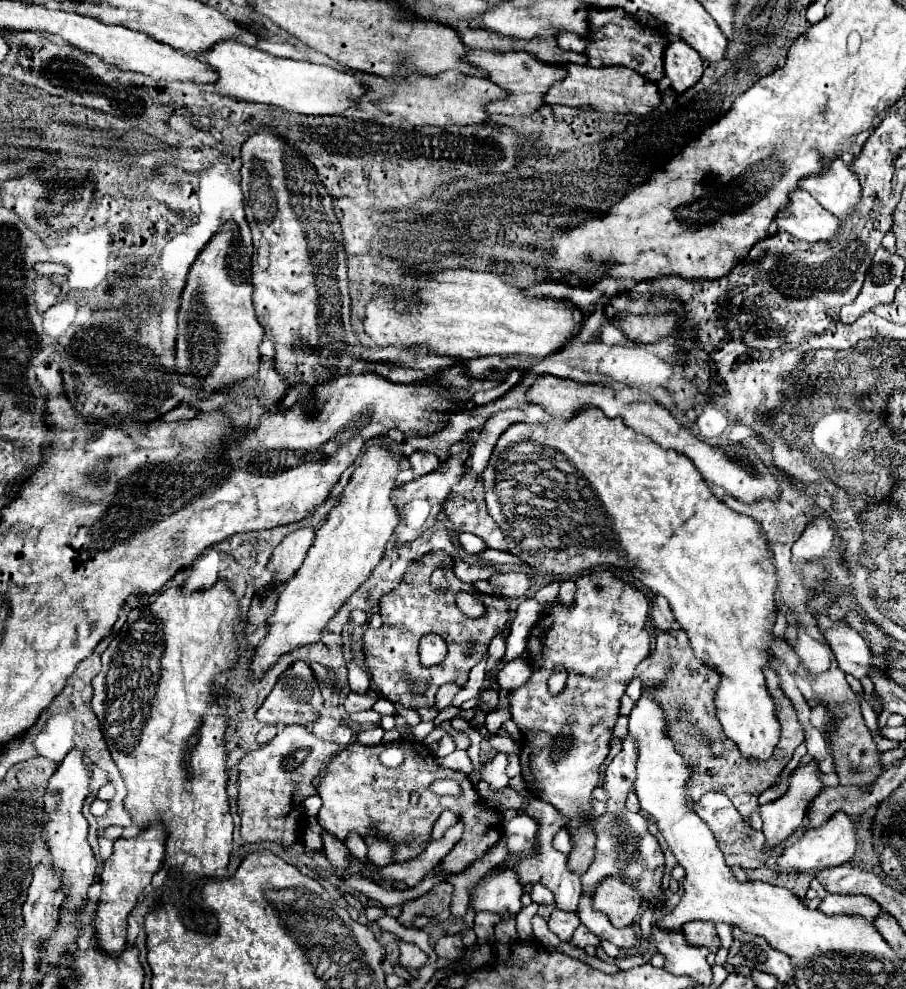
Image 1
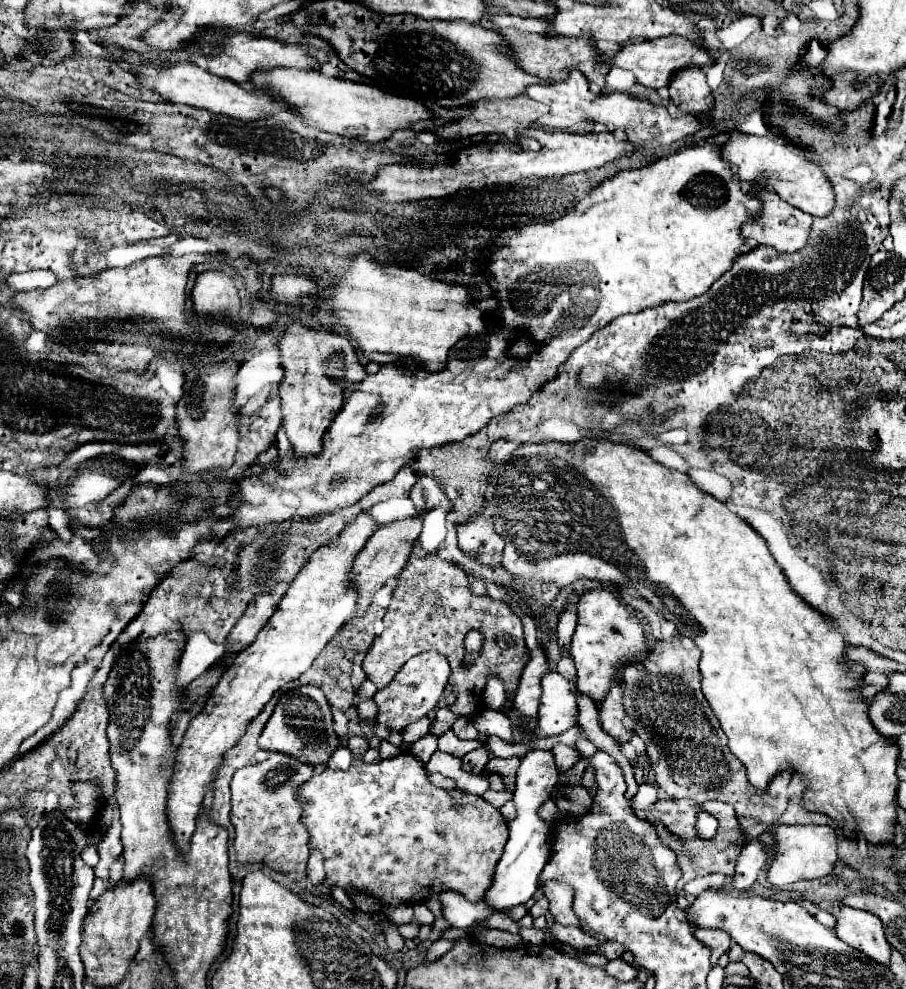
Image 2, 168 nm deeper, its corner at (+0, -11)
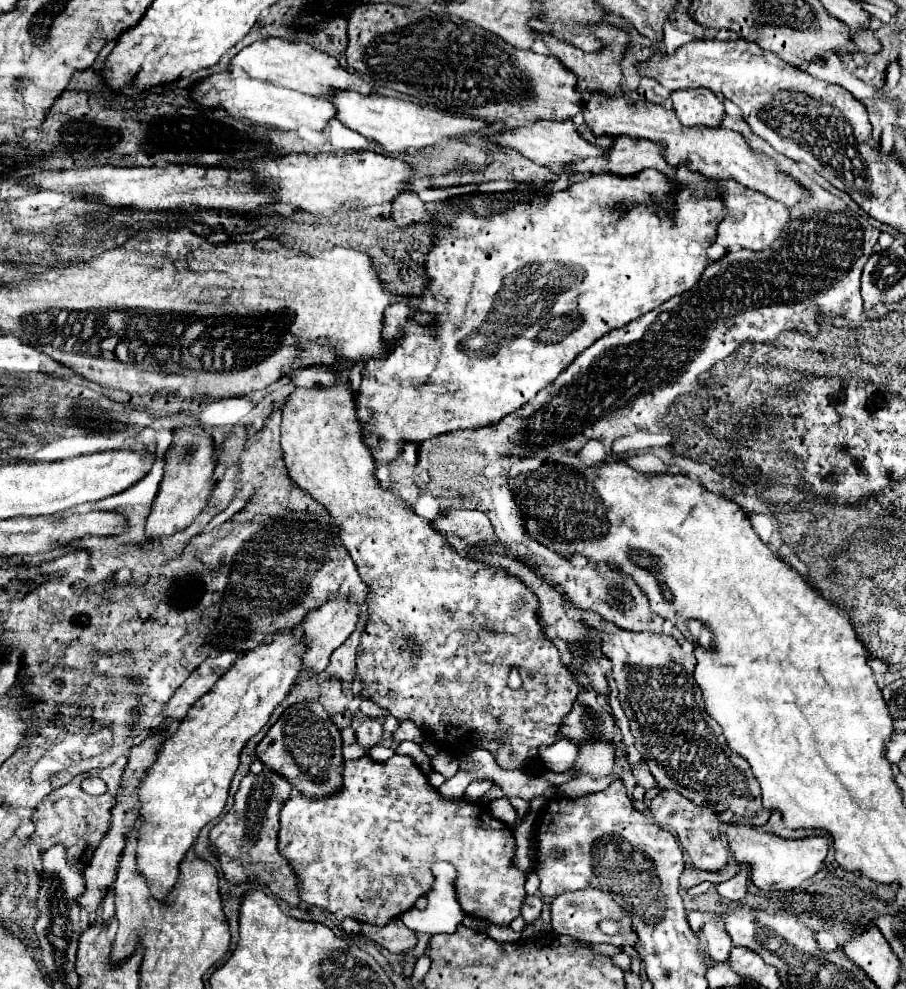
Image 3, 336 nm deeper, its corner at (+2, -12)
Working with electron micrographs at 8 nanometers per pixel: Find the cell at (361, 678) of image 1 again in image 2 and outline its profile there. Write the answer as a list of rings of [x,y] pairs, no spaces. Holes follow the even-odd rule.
[[[370,697],[362,699],[362,701],[358,703],[358,713],[360,713],[360,717],[364,717],[364,719],[374,719],[374,715],[376,715],[376,703],[374,703]]]

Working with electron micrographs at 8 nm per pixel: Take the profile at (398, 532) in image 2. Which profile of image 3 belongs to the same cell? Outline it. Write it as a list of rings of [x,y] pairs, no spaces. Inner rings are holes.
[[[334,598],[334,600],[328,600],[326,604],[322,604],[318,610],[312,610],[302,624],[302,640],[304,640],[306,650],[300,654],[302,670],[300,670],[298,680],[308,680],[308,678],[320,674],[328,666],[332,652],[340,644],[344,644],[344,640],[352,634],[356,622],[358,622],[358,606],[350,604],[348,600],[342,602],[342,600]]]

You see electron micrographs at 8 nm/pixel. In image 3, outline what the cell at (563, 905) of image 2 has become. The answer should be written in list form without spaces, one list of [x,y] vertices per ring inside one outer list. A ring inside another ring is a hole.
[[[584,888],[556,896],[552,902],[552,930],[556,934],[566,934],[586,944],[604,942],[614,946],[636,946],[636,932],[632,932],[632,924],[628,924],[628,916],[624,916],[624,910],[612,900],[612,896],[606,896],[606,892],[600,892],[598,888]],[[600,920],[620,920],[622,932],[614,936],[600,932]]]

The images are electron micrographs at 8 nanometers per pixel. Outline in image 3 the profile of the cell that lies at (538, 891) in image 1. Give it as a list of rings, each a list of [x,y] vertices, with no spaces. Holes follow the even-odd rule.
[[[526,894],[526,900],[524,900],[524,904],[522,904],[522,918],[530,924],[532,920],[536,920],[538,916],[540,916],[540,912],[542,912],[542,900],[540,900],[540,896],[538,894],[534,894],[534,896],[528,896]]]

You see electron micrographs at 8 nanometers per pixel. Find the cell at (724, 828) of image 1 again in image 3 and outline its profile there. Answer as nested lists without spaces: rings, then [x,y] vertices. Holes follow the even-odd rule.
[[[662,790],[652,802],[650,802],[650,812],[652,812],[652,818],[658,826],[662,828],[672,828],[674,836],[680,840],[682,848],[688,852],[688,856],[692,858],[694,866],[698,870],[708,870],[708,872],[716,872],[720,870],[722,866],[728,864],[728,858],[730,858],[730,852],[728,852],[728,846],[726,842],[722,840],[722,834],[720,834],[720,826],[722,822],[718,820],[716,812],[712,808],[706,808],[706,806],[696,806],[692,804],[688,798],[680,796],[680,792],[668,792],[668,790]]]

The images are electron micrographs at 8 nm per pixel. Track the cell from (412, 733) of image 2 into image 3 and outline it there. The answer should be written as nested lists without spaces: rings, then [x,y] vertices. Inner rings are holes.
[[[336,380],[334,386],[330,386],[330,388],[322,388],[322,386],[318,386],[314,390],[296,388],[288,396],[286,406],[282,410],[282,450],[284,450],[284,462],[286,462],[286,468],[290,472],[290,478],[302,490],[310,492],[316,500],[320,500],[328,508],[328,512],[332,514],[336,524],[340,524],[342,542],[344,542],[346,550],[350,552],[352,560],[356,562],[364,584],[368,586],[366,604],[368,604],[370,614],[368,614],[366,630],[362,632],[362,642],[358,646],[358,656],[356,656],[356,664],[358,664],[356,676],[364,684],[362,696],[366,700],[372,700],[378,706],[386,708],[396,720],[412,720],[418,728],[422,728],[430,736],[442,734],[444,738],[448,738],[448,754],[454,752],[454,756],[458,754],[456,758],[466,754],[466,746],[476,746],[476,748],[488,750],[494,756],[494,760],[498,762],[500,768],[504,768],[504,770],[524,770],[524,768],[528,768],[534,762],[534,758],[538,758],[538,748],[540,746],[550,746],[550,744],[556,742],[556,734],[560,730],[560,724],[562,724],[564,716],[572,710],[576,694],[580,692],[580,684],[576,682],[576,676],[570,674],[562,666],[560,656],[558,656],[558,648],[544,636],[544,632],[540,628],[540,622],[538,622],[538,614],[540,614],[538,598],[526,588],[526,584],[520,578],[508,574],[504,568],[492,568],[488,564],[476,562],[470,556],[462,556],[460,552],[456,552],[456,548],[448,546],[448,542],[446,542],[442,532],[436,532],[430,526],[430,520],[420,518],[398,496],[394,496],[392,492],[380,488],[378,480],[374,478],[374,470],[376,470],[374,458],[372,458],[370,450],[366,448],[366,444],[362,442],[362,434],[360,432],[362,432],[362,426],[360,426],[360,422],[356,418],[356,406],[352,402],[352,394],[348,390],[348,382],[344,382],[344,380]],[[512,668],[516,668],[520,678],[522,678],[522,686],[518,688],[518,692],[510,690],[508,684],[506,684],[508,682],[508,674],[510,674]]]

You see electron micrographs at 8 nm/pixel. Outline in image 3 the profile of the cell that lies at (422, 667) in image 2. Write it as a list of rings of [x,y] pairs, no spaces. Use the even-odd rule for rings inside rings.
[[[404,720],[404,722],[400,722],[398,730],[394,732],[394,740],[398,740],[398,742],[412,740],[416,744],[422,744],[424,742],[424,734],[422,734],[422,730],[416,724],[412,724],[410,720]]]

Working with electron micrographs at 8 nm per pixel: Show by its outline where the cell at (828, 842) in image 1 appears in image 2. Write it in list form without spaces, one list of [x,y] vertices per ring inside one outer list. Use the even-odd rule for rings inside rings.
[[[778,825],[774,831],[776,855],[768,869],[768,881],[772,885],[788,885],[802,879],[826,877],[838,863],[838,837],[828,825]]]

